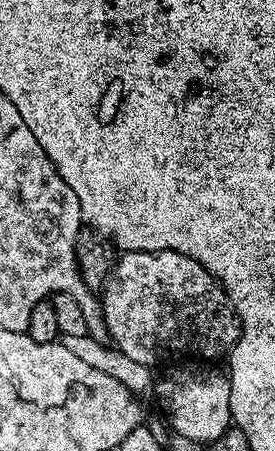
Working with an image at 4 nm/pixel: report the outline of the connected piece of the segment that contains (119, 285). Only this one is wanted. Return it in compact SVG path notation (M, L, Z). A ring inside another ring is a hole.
M128 251L117 256L113 269L110 270L110 278L106 281L106 286L100 292L102 298L102 319L101 326L104 331L110 334L110 339L117 350L124 353L124 357L128 357L132 361L136 361L140 365L148 368L155 366L157 359L166 359L169 355L199 355L202 361L218 361L221 357L229 356L230 351L238 343L238 336L242 334L242 324L238 322L238 315L234 312L234 306L231 305L230 299L226 295L226 290L214 280L212 273L208 273L208 269L204 269L204 265L200 265L196 261L192 261L192 257L188 257L184 253L176 253L175 251Z

